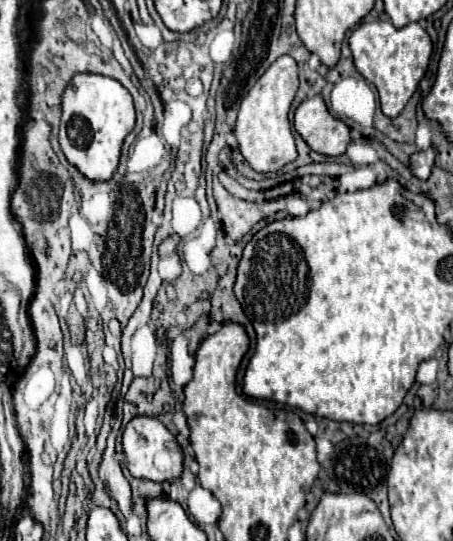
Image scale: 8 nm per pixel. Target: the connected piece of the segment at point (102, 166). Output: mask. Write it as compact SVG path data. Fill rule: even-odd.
M77 73L63 93L61 111L59 137L67 161L89 181L109 181L119 167L123 141L135 127L135 107L129 91L115 79Z

